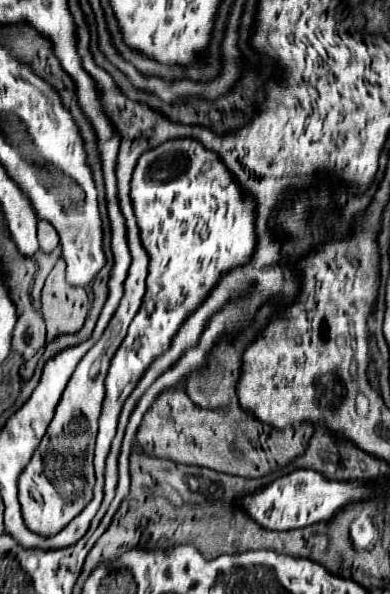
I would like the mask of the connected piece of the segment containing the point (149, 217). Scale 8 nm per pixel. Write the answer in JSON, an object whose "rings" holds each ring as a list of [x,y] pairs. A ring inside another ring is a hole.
{"rings":[[[169,139],[143,153],[133,172],[130,196],[133,197],[141,239],[145,241],[145,249],[149,253],[149,321],[139,321],[137,313],[127,337],[111,359],[111,367],[105,377],[105,401],[99,417],[93,461],[97,489],[93,489],[93,501],[65,527],[65,547],[77,543],[87,533],[91,519],[101,507],[105,459],[117,433],[117,419],[125,399],[137,387],[149,365],[171,347],[177,329],[181,329],[185,319],[197,311],[219,279],[237,267],[249,265],[257,249],[255,197],[243,189],[215,151],[205,149],[195,139]],[[187,183],[193,183],[193,197],[189,197],[189,201],[185,201],[185,193],[189,193]]]}

